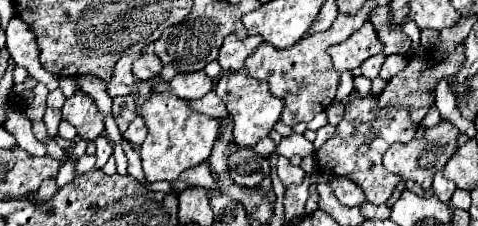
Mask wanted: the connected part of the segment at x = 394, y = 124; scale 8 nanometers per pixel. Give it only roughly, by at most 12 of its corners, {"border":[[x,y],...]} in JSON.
{"border":[[353,90],[335,134],[315,154],[371,204],[403,180],[383,152],[413,140],[407,108],[381,108]]}

